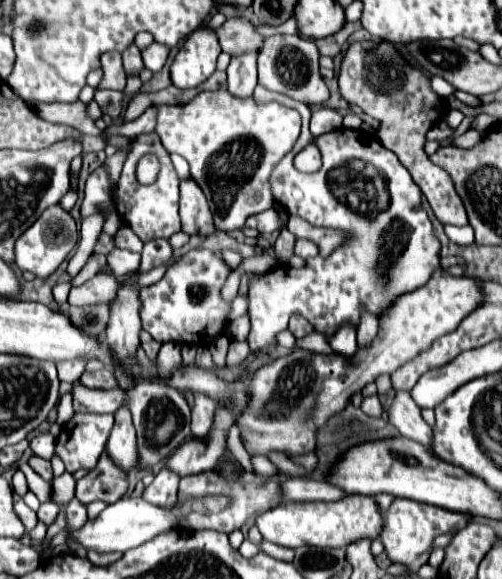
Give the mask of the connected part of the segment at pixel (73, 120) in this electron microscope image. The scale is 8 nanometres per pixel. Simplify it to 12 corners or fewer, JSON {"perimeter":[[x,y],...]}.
{"perimeter":[[29,103],[41,119],[85,135],[103,131],[85,103]]}

